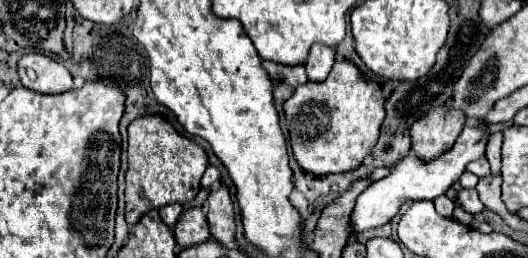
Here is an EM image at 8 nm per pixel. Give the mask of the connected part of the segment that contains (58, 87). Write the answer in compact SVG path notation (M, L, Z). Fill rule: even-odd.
M44 54L22 56L18 62L18 74L24 88L30 88L40 94L60 94L74 88L68 68ZM26 68L32 68L36 72L36 80L28 78Z

